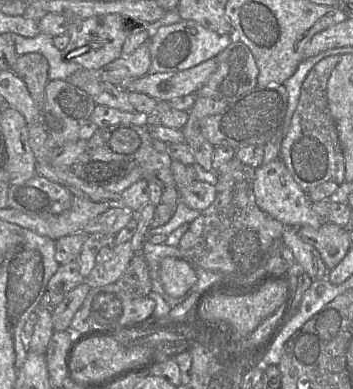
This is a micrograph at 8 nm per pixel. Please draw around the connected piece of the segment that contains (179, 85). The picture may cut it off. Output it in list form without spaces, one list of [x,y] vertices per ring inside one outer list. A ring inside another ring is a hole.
[[[216,57],[180,72],[146,74],[125,85],[128,92],[146,94],[157,101],[171,101],[198,90],[216,70]]]

